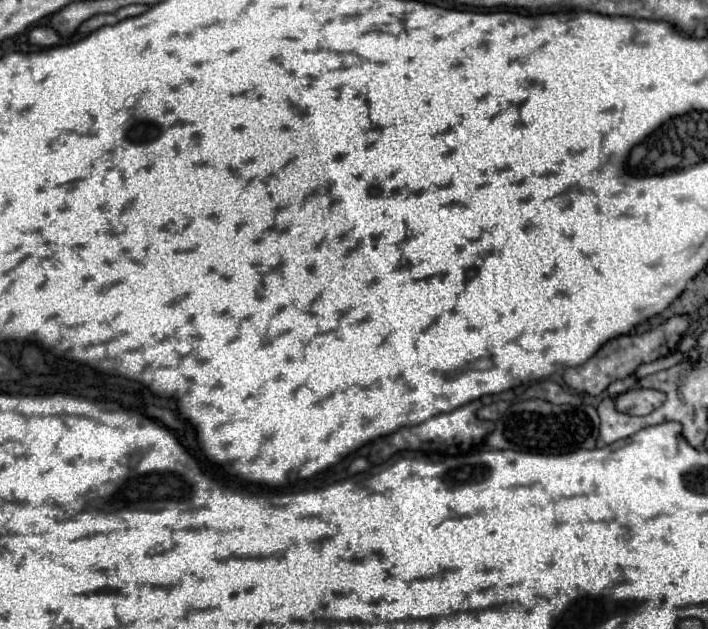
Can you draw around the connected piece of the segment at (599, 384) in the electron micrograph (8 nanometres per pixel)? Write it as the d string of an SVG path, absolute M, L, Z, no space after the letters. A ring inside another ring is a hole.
M675 315L671 319L667 319L665 323L661 323L659 327L651 329L651 331L645 331L641 335L621 335L617 339L611 339L607 341L597 353L595 357L591 357L587 363L579 365L579 367L571 367L571 369L565 369L563 371L563 381L575 389L577 393L587 393L587 395L599 395L601 391L607 389L609 383L613 383L615 379L623 379L631 373L635 373L635 369L641 365L641 363L649 363L649 361L655 361L659 357L665 357L669 353L673 353L677 349L677 343L679 339L683 337L683 333L687 331L687 317L683 315Z

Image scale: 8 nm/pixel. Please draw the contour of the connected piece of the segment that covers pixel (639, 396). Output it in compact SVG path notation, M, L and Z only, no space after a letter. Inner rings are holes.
M631 389L615 397L615 409L627 415L647 415L665 401L665 395L655 389Z

